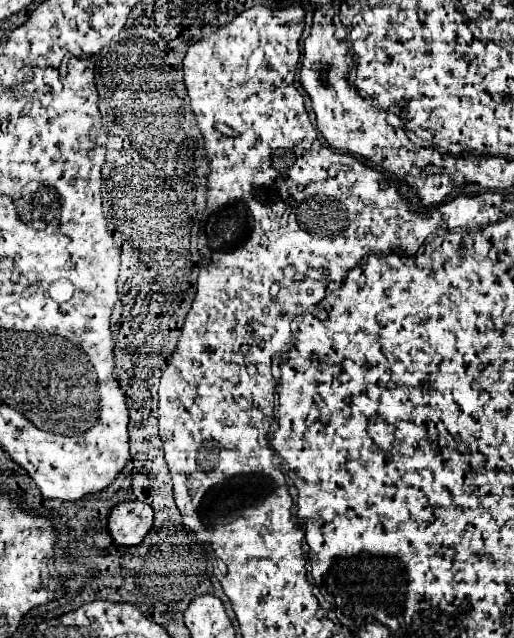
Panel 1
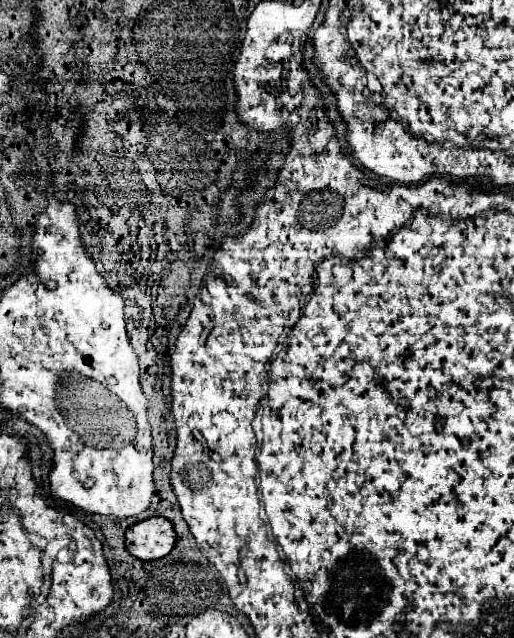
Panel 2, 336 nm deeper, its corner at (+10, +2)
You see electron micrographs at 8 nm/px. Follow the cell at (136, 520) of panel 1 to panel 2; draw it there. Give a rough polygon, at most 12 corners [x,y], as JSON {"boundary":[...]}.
{"boundary":[[145,518],[125,532],[139,560],[167,556],[175,532],[167,518]]}

